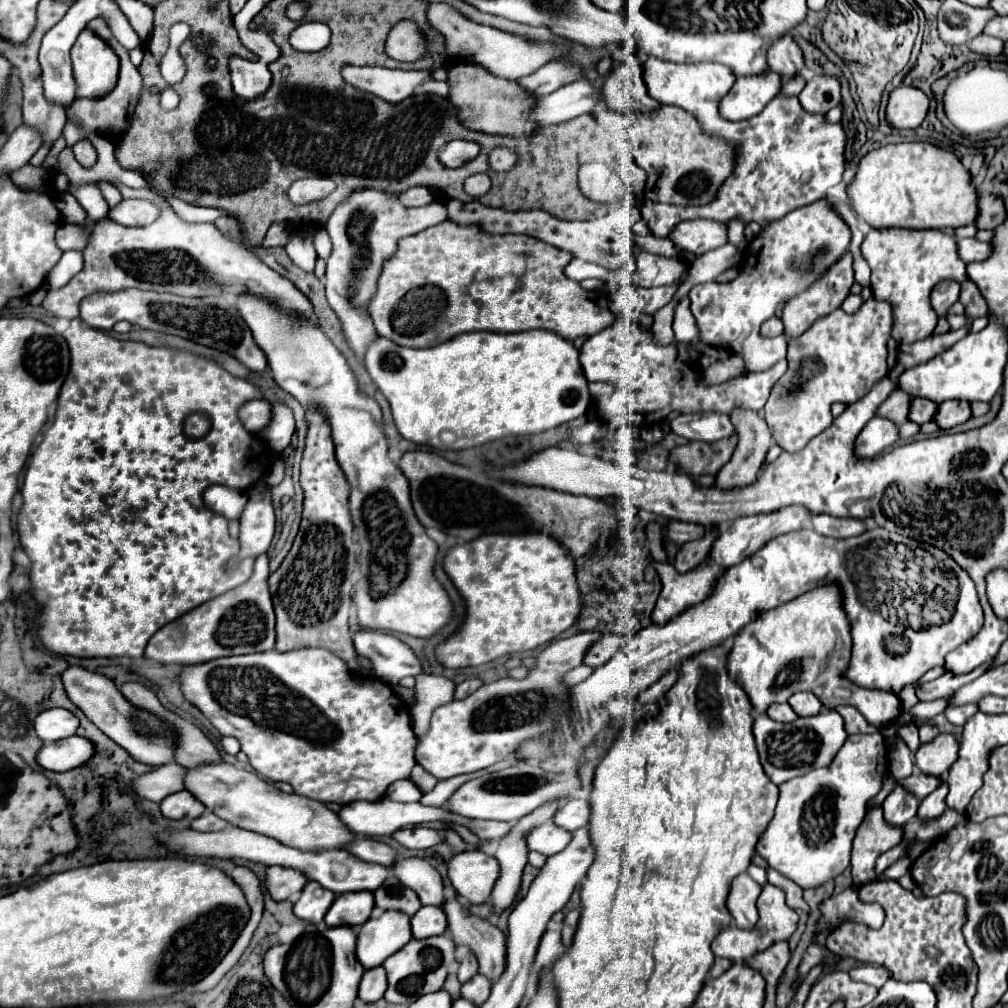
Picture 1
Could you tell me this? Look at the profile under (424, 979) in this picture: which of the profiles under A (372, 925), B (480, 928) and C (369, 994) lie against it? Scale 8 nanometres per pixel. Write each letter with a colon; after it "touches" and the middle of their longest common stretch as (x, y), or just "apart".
A: touches (395, 952)
B: touches (453, 940)
C: touches (386, 979)

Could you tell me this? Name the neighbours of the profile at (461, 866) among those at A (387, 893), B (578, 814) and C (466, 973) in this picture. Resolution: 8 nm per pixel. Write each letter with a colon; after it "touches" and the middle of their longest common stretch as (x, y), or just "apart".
A: apart
B: apart
C: apart

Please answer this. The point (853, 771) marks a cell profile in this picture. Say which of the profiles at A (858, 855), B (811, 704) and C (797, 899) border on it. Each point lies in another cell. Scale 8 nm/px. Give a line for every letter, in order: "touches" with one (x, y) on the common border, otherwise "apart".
A: touches (859, 824)
B: apart
C: touches (786, 877)

